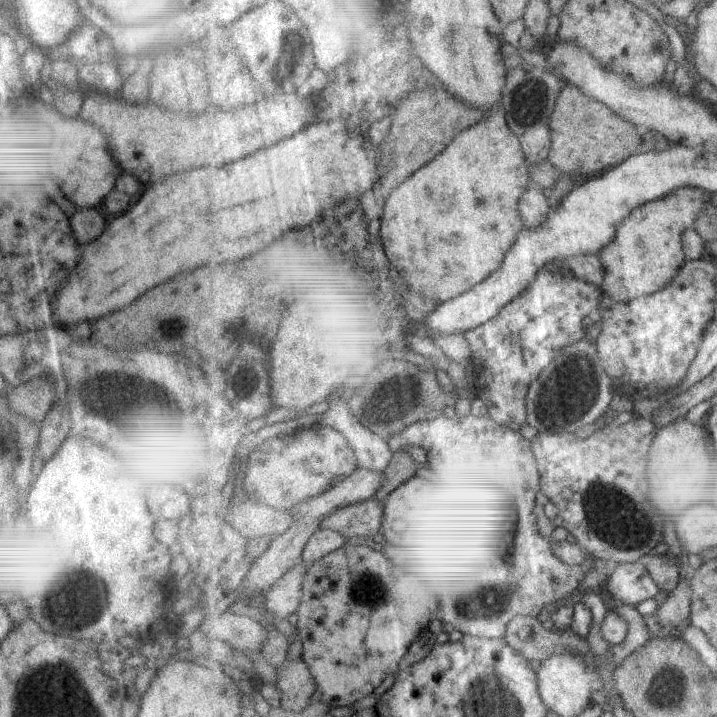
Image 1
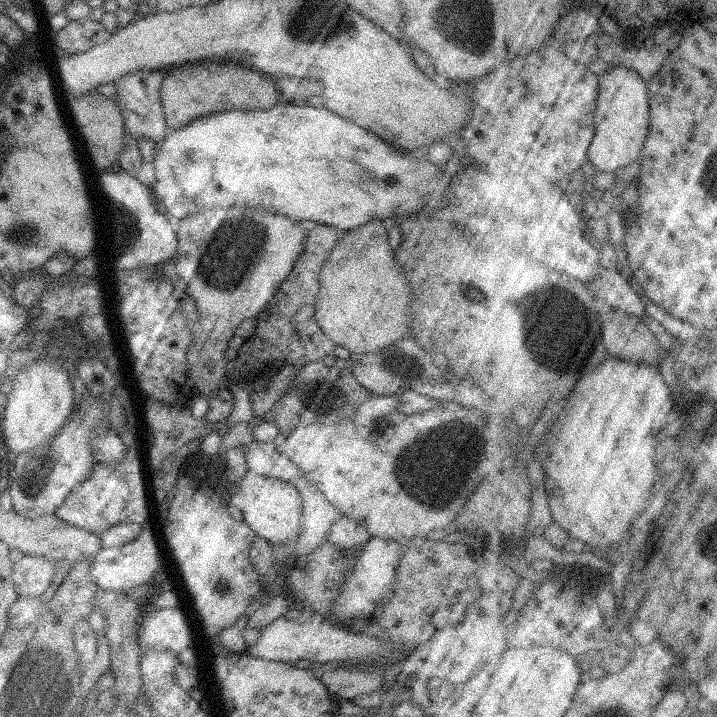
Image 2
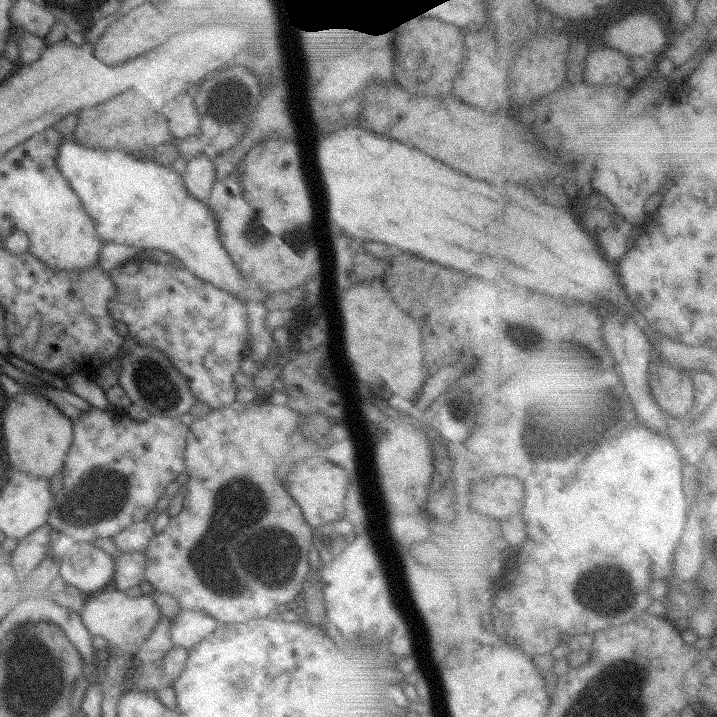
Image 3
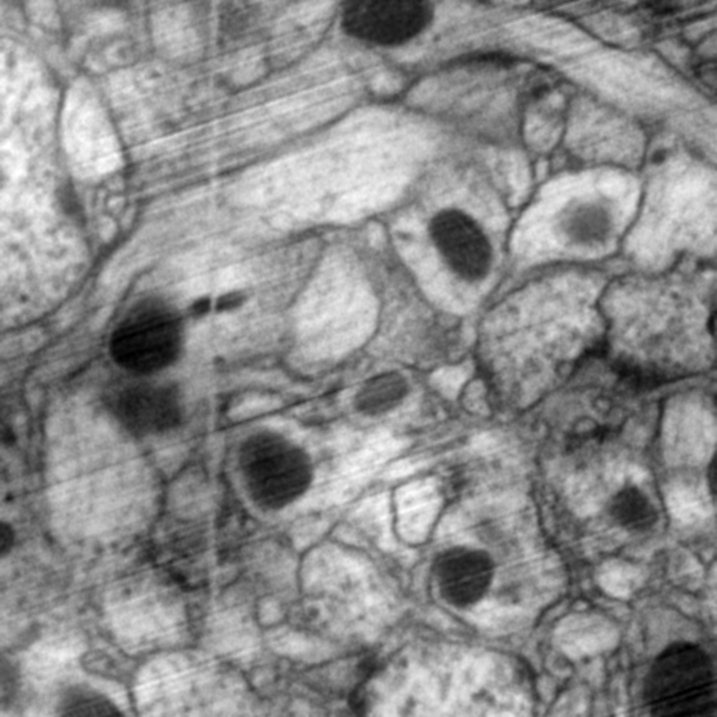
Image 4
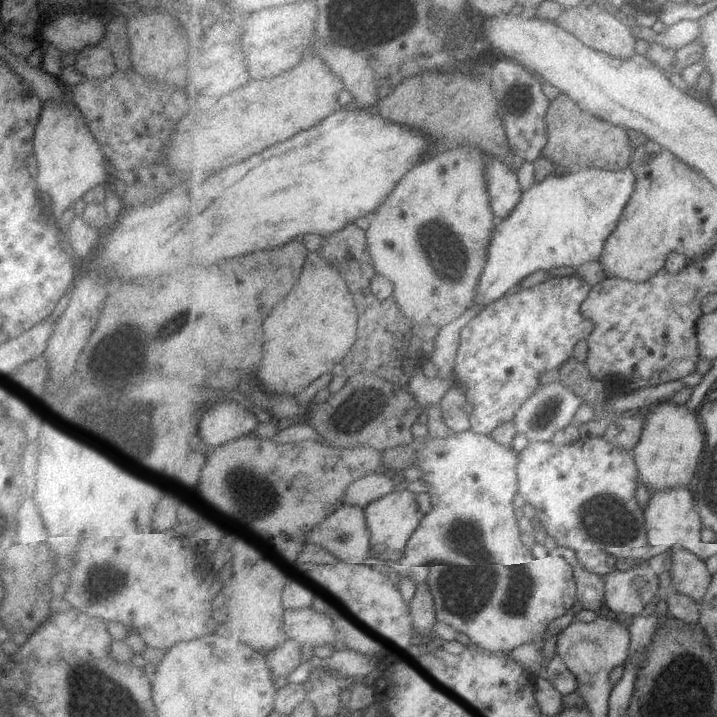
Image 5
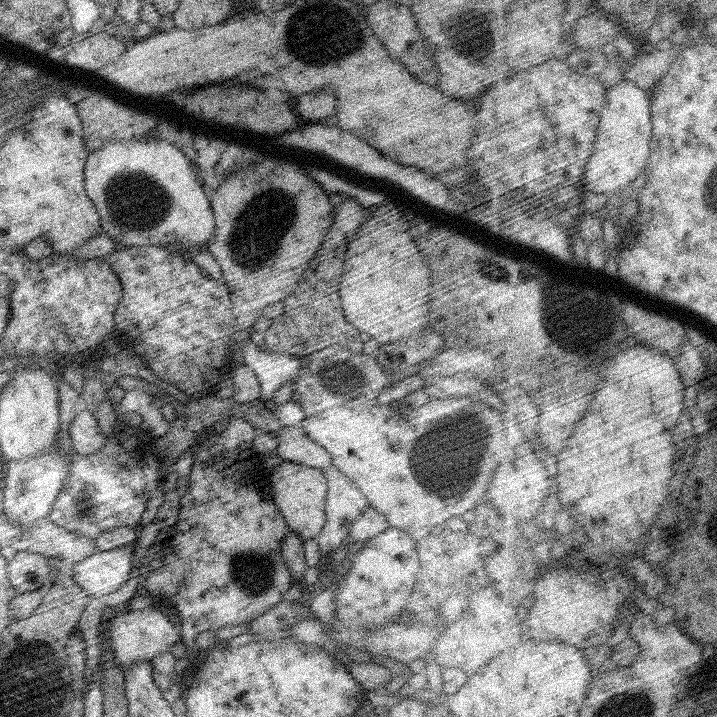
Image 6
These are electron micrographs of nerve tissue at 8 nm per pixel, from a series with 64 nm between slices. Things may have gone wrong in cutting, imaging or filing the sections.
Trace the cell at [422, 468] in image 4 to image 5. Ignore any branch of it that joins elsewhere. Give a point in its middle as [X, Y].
[366, 490]

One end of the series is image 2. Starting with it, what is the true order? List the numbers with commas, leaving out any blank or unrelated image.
2, 6, 4, 5, 3, 1

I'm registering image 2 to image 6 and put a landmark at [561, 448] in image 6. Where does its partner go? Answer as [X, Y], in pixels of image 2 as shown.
[549, 461]

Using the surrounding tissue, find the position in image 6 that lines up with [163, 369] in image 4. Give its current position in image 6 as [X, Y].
[561, 349]

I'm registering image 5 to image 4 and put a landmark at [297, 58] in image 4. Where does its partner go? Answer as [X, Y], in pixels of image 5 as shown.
[280, 64]

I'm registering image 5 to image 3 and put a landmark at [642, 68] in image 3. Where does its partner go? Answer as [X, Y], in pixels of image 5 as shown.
[54, 65]

